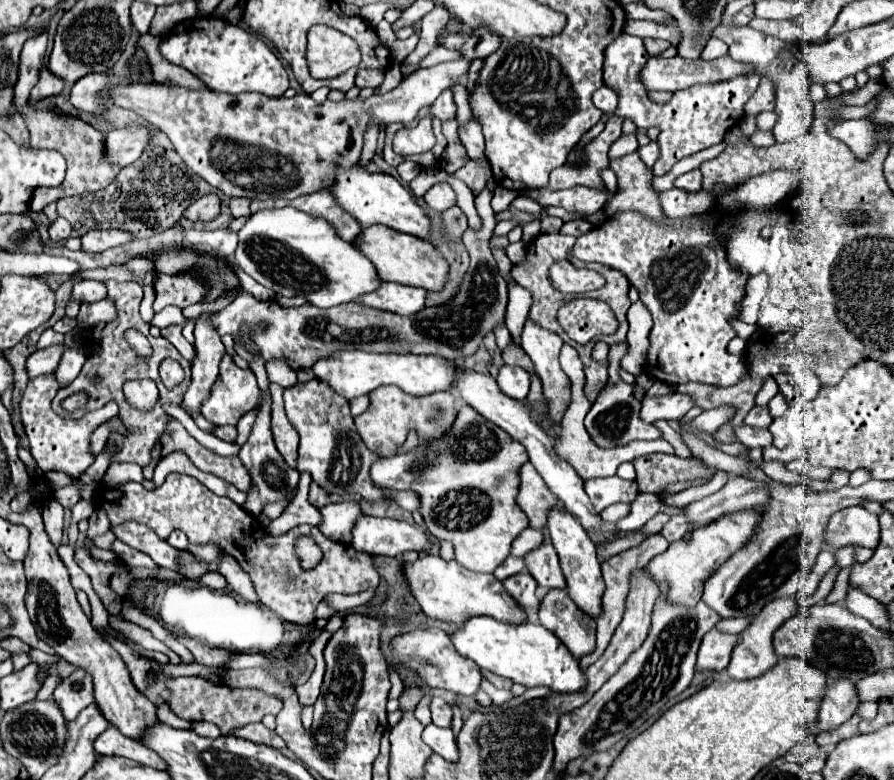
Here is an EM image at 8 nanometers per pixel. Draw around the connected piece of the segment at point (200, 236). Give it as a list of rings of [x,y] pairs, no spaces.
[[[182,230],[180,232],[180,240],[188,246],[200,246],[204,250],[228,256],[228,252],[234,252],[234,246],[238,244],[238,236],[236,232],[230,230]]]

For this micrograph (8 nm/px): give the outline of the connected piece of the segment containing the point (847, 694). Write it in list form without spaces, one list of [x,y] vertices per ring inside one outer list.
[[[850,678],[836,680],[834,684],[828,686],[826,696],[820,704],[820,714],[818,714],[818,728],[820,730],[834,730],[842,726],[846,720],[856,714],[860,706],[858,698],[858,688]]]

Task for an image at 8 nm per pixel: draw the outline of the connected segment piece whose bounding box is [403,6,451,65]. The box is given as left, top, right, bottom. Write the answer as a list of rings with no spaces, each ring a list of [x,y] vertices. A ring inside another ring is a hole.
[[[435,6],[434,9],[425,15],[421,20],[419,43],[415,50],[405,59],[405,65],[417,65],[435,47],[439,31],[451,19],[451,14],[443,6]]]

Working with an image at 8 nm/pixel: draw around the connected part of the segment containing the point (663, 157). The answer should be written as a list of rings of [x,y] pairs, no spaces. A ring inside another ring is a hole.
[[[622,34],[616,38],[604,54],[604,84],[618,94],[618,108],[614,114],[630,118],[638,128],[660,128],[658,144],[660,158],[654,164],[654,174],[664,176],[680,158],[696,154],[704,148],[710,148],[722,142],[724,134],[742,118],[742,108],[746,100],[756,92],[760,84],[758,74],[742,74],[726,82],[714,84],[694,84],[686,90],[672,94],[670,102],[660,106],[648,98],[648,92],[640,83],[640,70],[646,64],[649,55],[642,38]]]

